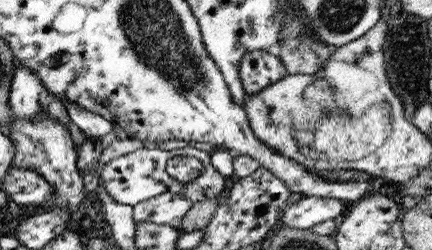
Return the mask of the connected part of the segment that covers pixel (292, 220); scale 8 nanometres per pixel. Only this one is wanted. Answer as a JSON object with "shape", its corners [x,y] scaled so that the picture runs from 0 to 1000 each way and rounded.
{"shape":[[[708,788],[667,816],[653,848],[653,896],[681,916],[718,916],[792,860],[796,808],[773,792]]]}

